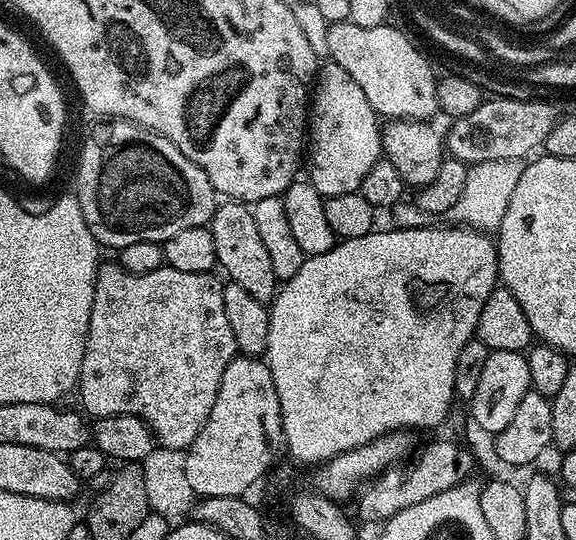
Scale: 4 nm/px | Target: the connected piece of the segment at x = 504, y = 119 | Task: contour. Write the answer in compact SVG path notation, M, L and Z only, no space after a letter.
M488 97L474 109L474 113L466 113L466 117L452 119L448 135L446 131L446 151L453 159L460 159L469 165L482 161L506 161L507 159L527 160L533 153L544 146L550 129L556 124L558 110L552 103L543 103L543 98L515 99L507 97Z

